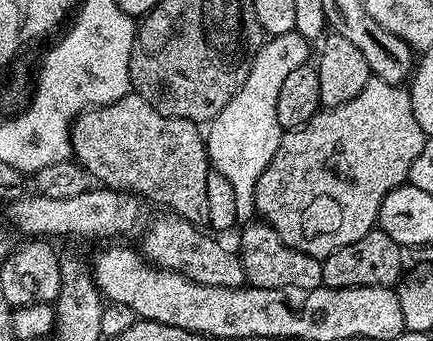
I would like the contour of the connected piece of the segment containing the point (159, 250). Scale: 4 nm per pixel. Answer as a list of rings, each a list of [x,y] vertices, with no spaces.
[[[165,214],[166,216],[158,216],[146,229],[143,227],[142,245],[140,251],[151,264],[155,264],[157,268],[166,268],[169,272],[179,272],[182,276],[187,276],[192,282],[203,284],[204,286],[216,286],[217,288],[240,288],[246,284],[246,275],[244,274],[244,266],[239,258],[237,251],[230,250],[226,252],[226,248],[213,235],[205,236],[203,229],[197,224],[190,224],[183,216],[173,214]]]

